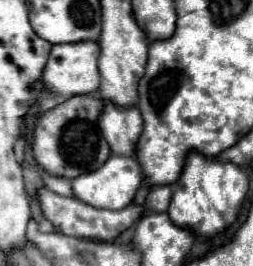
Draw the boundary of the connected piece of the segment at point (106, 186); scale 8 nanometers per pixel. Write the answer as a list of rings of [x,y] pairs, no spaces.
[[[110,156],[102,168],[74,178],[72,190],[74,190],[74,196],[84,204],[90,204],[94,208],[106,208],[106,210],[122,210],[134,200],[134,194],[140,182],[142,182],[142,174],[140,174],[140,164],[136,158]]]

